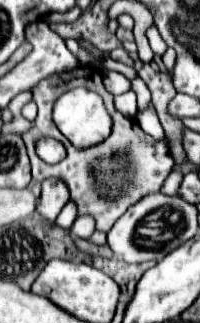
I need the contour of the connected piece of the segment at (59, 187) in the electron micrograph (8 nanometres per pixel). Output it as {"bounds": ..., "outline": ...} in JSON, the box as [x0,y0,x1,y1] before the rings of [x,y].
{"bounds":[37,178,69,222],"outline":[[[47,178],[43,182],[43,192],[37,204],[37,212],[43,214],[49,222],[53,222],[59,216],[61,208],[67,204],[67,200],[69,200],[69,188],[57,178]]]}

